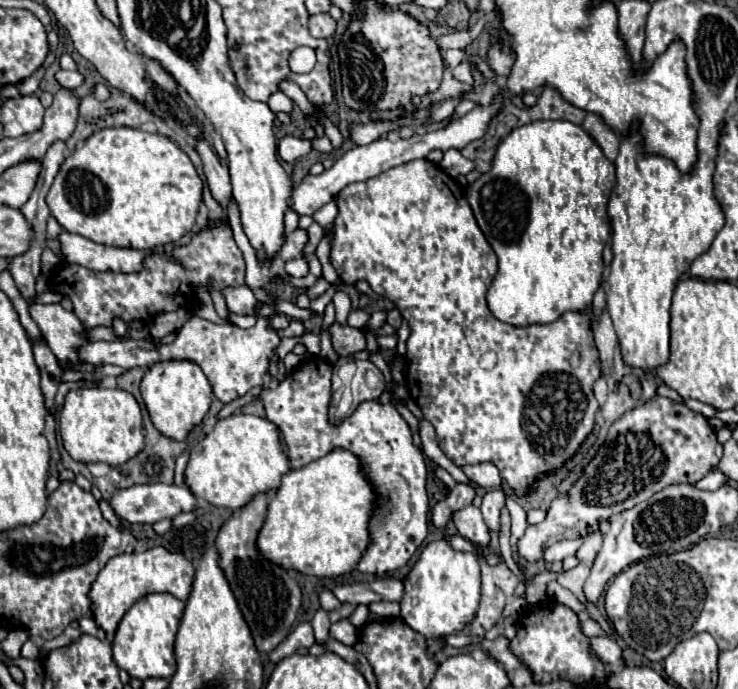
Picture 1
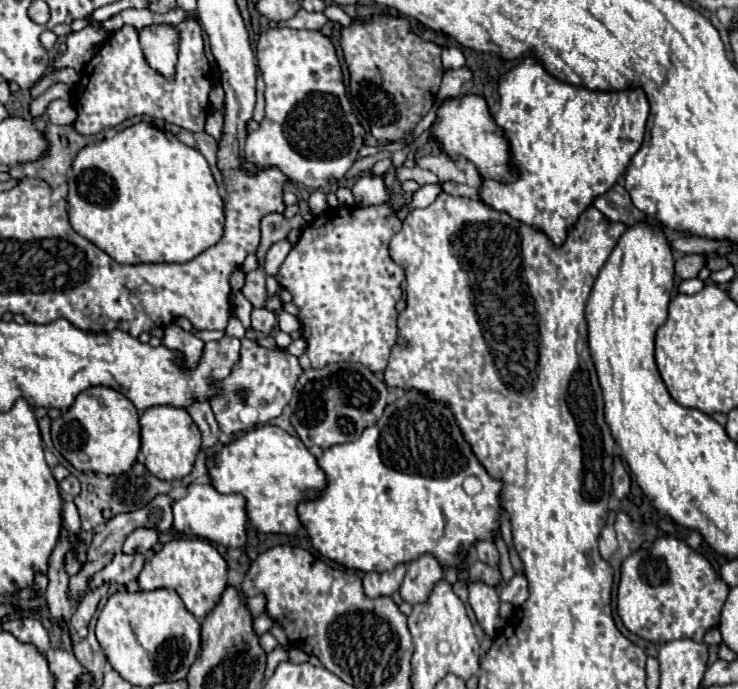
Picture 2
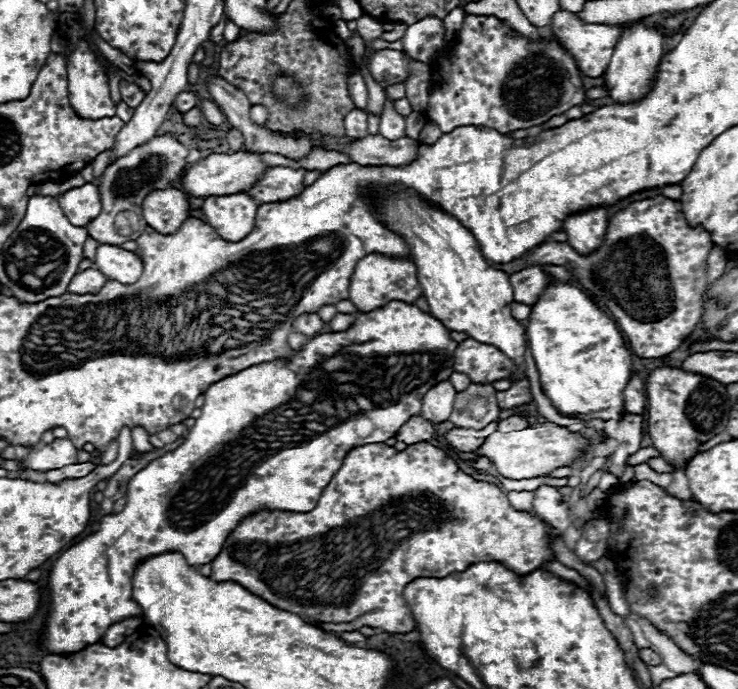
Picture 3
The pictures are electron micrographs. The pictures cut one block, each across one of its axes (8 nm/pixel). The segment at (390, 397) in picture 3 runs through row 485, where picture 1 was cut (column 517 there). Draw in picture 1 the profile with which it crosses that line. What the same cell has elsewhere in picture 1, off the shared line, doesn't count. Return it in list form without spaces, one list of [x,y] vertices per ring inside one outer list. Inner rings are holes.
[[[540,120],[540,122],[532,122],[520,128],[514,128],[498,146],[494,162],[492,162],[492,170],[482,174],[474,184],[468,186],[466,190],[466,198],[474,210],[476,222],[480,226],[480,230],[484,232],[488,244],[492,246],[492,250],[498,256],[498,274],[494,276],[486,300],[488,300],[488,308],[490,312],[506,324],[512,324],[516,328],[528,328],[532,324],[550,324],[556,322],[564,312],[584,312],[586,308],[592,306],[592,296],[594,292],[600,288],[602,284],[602,250],[604,244],[610,240],[610,222],[608,222],[608,200],[610,200],[610,192],[616,184],[616,170],[614,164],[602,154],[600,146],[590,138],[590,134],[584,132],[582,126],[576,126],[572,122],[566,120]]]

